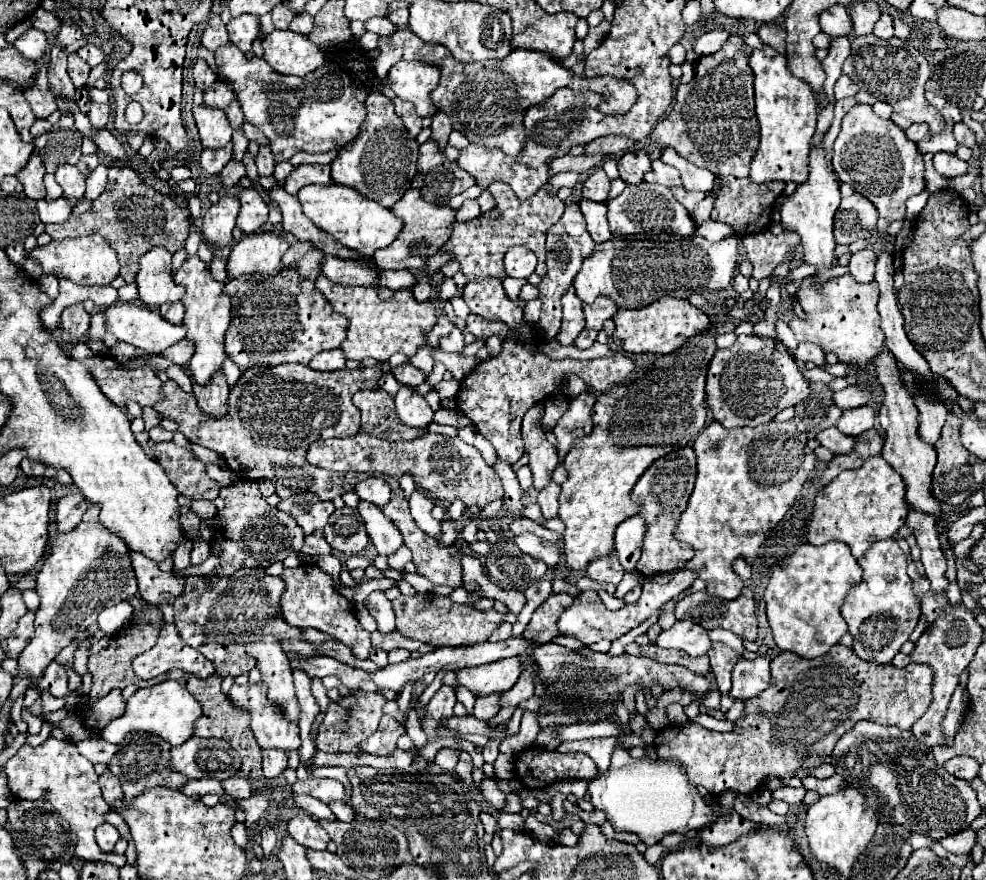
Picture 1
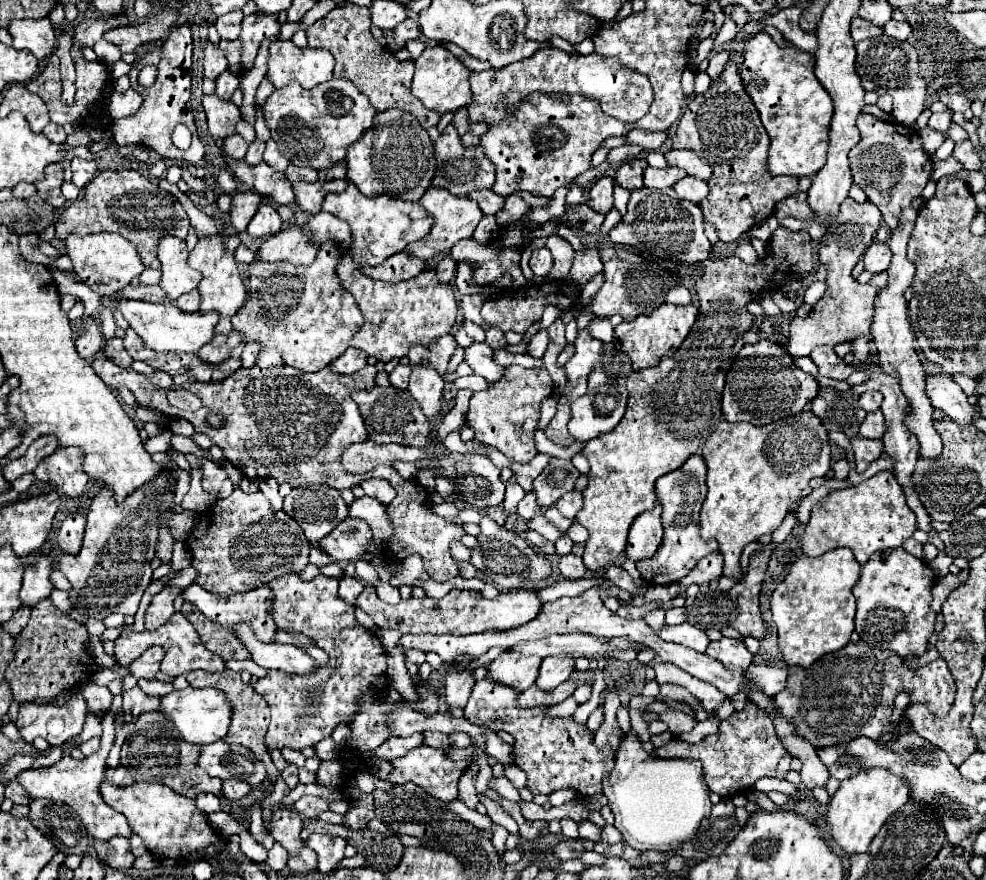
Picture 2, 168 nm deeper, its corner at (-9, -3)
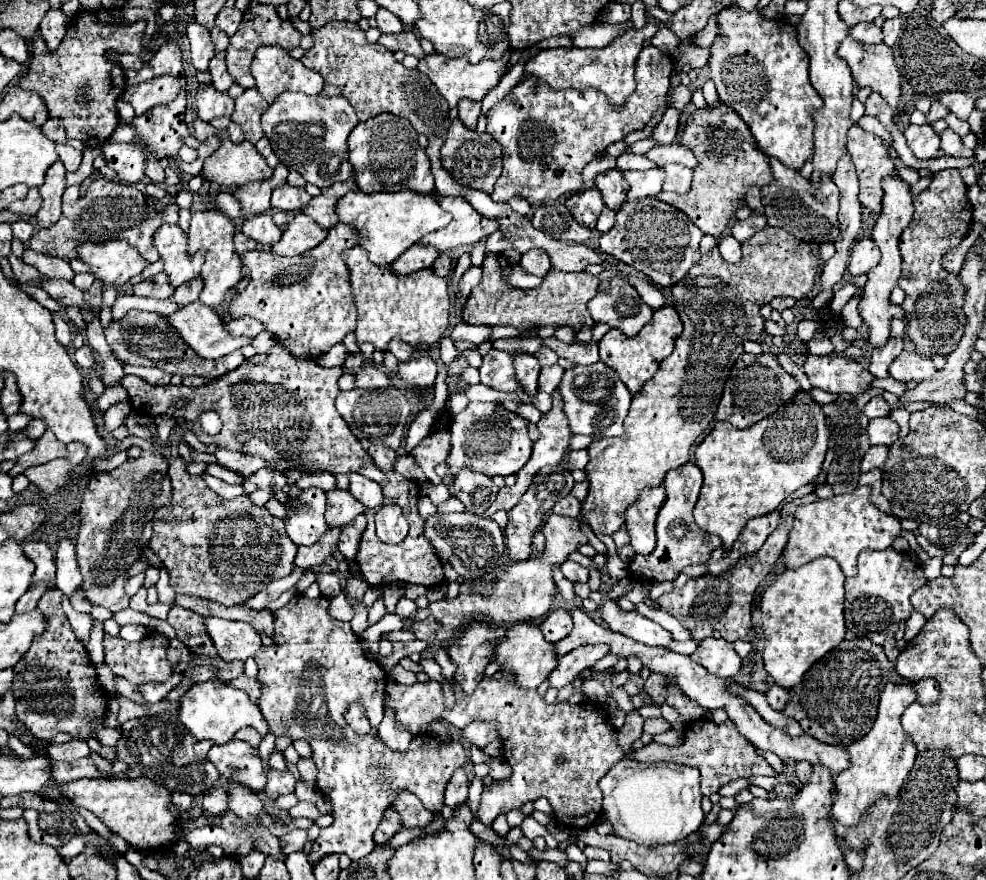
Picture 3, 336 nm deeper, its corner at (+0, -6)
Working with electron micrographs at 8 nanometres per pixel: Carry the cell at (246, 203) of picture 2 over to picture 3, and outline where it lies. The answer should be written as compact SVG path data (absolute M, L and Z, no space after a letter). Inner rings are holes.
M278 164L274 168L272 178L268 180L256 180L240 186L234 196L242 202L242 218L250 218L254 214L262 214L270 210L270 194L278 184L284 184L288 176L288 168L284 164Z

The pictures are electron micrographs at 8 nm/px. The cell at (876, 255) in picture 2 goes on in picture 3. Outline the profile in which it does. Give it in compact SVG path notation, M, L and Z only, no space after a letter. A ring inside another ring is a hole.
M871 237L862 238L852 248L852 260L848 264L848 272L852 276L870 272L880 260L880 251Z

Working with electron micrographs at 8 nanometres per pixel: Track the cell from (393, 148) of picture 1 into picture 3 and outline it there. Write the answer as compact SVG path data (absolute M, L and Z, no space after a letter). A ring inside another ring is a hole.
M380 114L376 118L360 122L348 136L348 160L352 160L356 168L354 180L362 192L398 192L402 188L420 194L434 192L430 160L418 146L418 134L406 118Z

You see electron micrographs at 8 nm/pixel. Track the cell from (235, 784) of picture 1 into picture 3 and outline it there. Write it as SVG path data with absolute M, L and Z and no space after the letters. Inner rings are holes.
M214 786L202 798L202 808L210 814L222 814L228 810L228 794L224 788Z

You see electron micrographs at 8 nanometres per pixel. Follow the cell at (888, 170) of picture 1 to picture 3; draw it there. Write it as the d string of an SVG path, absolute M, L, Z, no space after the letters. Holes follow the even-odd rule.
M854 124L848 132L848 152L852 154L852 162L856 168L856 176L860 182L858 200L862 206L880 214L880 198L882 188L880 182L888 174L898 174L892 158L888 156L882 140L876 134L862 130Z

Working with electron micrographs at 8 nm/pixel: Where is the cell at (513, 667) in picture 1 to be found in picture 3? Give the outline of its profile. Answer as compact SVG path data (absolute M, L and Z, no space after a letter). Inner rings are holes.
M522 622L516 624L514 628L510 628L506 632L506 640L502 640L498 644L496 650L496 662L502 662L504 670L510 670L516 674L516 684L522 688L538 688L548 674L556 668L558 662L558 654L556 654L556 646L552 642L546 642L538 624L532 622Z

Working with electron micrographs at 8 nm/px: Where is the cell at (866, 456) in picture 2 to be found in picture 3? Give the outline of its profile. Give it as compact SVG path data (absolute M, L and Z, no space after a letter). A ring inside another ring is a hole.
M872 446L862 458L862 472L870 472L874 468L882 468L888 458L888 446Z

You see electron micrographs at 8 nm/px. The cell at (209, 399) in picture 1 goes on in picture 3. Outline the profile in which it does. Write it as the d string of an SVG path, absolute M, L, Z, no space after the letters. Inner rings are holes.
M142 310L128 312L122 320L112 320L104 328L104 336L106 336L106 342L112 346L114 354L118 358L122 358L124 362L128 362L132 366L156 366L168 374L216 378L216 376L224 376L228 372L232 372L234 368L238 368L246 360L240 350L236 350L236 352L232 352L220 360L212 360L212 362L200 358L180 338L180 334L172 328L172 324L168 324L168 318L164 314L158 314L158 312L142 312Z

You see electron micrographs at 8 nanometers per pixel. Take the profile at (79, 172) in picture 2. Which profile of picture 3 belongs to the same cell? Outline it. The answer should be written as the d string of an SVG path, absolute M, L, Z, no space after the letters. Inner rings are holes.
M60 144L60 146L56 146L56 152L58 152L58 156L60 156L60 160L62 160L62 164L66 166L68 172L78 170L80 160L82 160L82 152L80 150L76 150L76 148L68 146L68 144Z

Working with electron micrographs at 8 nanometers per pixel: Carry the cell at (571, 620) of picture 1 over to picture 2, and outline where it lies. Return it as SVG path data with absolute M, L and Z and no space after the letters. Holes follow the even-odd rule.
M715 551L715 553L709 553L707 557L703 557L695 567L693 571L683 577L677 585L681 591L685 591L689 585L703 585L703 583L711 583L713 579L719 579L721 577L721 567L723 567L723 561L721 561L721 555Z

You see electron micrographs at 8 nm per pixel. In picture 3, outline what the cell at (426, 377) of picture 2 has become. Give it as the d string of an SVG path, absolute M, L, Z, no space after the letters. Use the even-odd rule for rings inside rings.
M416 350L408 362L398 364L398 374L410 388L430 388L436 380L436 362L430 354Z

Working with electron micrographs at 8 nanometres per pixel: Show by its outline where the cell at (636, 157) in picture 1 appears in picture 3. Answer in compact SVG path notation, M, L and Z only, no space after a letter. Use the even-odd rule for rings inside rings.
M614 168L614 170L608 170L600 176L596 176L594 186L596 186L596 190L600 190L604 206L618 212L626 200L626 192L628 192L628 182L622 178L622 172Z

